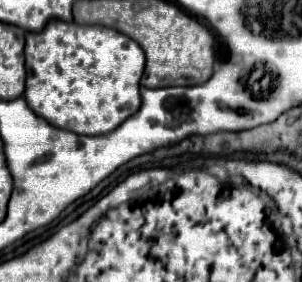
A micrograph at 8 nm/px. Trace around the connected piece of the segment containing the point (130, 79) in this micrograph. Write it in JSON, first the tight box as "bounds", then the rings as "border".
{"bounds":[25,21,145,135],"border":[[[49,21],[43,31],[25,35],[25,101],[51,125],[81,135],[103,135],[119,127],[139,105],[139,79],[145,67],[143,49],[127,35],[105,25]]]}

